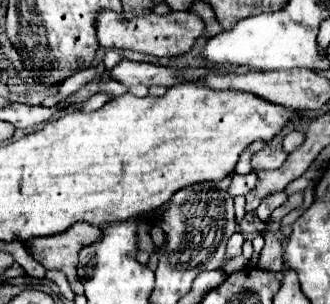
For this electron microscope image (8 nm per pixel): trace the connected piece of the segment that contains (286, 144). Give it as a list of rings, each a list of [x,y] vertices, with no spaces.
[[[293,130],[293,132],[289,132],[285,138],[283,138],[283,150],[285,152],[293,152],[297,146],[301,146],[305,142],[305,138],[303,138],[303,132],[299,132],[299,130]]]

